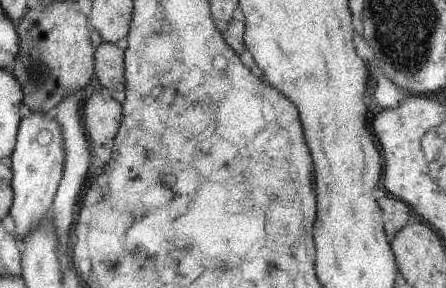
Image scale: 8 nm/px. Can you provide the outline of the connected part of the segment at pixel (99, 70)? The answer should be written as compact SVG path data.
M103 41L96 48L96 78L100 84L112 90L122 92L125 90L125 50L116 44Z

